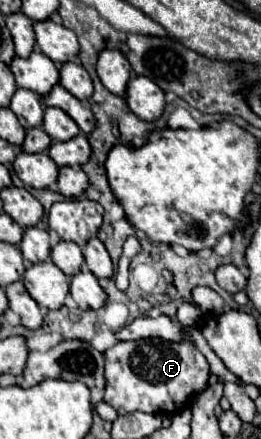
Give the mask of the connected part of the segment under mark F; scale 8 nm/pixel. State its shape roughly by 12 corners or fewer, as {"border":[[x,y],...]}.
{"border":[[119,341],[105,397],[119,415],[175,413],[207,387],[191,343]]}

